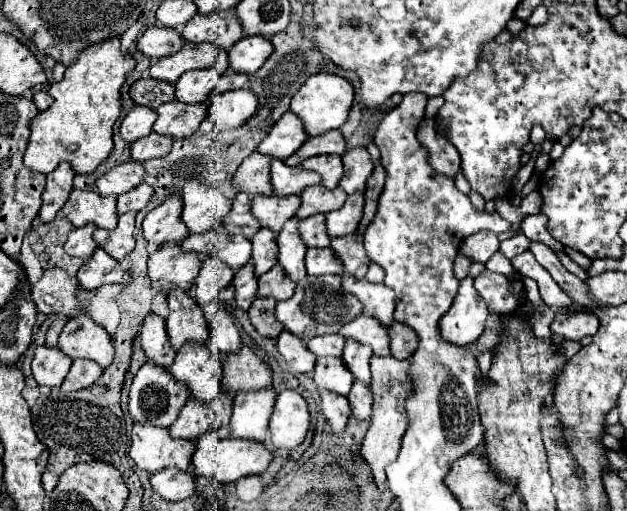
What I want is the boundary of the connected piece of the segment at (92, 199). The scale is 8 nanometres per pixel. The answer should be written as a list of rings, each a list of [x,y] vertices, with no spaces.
[[[73,189],[63,207],[63,213],[75,227],[95,223],[97,227],[111,231],[117,225],[115,201],[117,197],[103,197],[97,191]]]

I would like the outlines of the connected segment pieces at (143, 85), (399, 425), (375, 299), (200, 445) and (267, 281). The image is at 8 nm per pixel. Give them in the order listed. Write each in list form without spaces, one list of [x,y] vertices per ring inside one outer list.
[[[143,77],[131,85],[129,95],[137,105],[147,105],[149,109],[157,109],[159,105],[175,99],[175,89],[171,83]]]
[[[373,355],[370,359],[371,382],[370,391],[373,393],[373,417],[371,427],[365,435],[361,455],[373,469],[375,483],[379,489],[385,489],[385,467],[395,461],[401,445],[401,437],[407,429],[407,413],[405,413],[405,397],[411,393],[411,381],[408,373],[410,369],[408,360],[399,361],[391,355],[379,357]]]
[[[343,275],[343,289],[353,293],[363,303],[363,313],[379,319],[385,327],[393,323],[395,295],[383,283],[371,283],[367,279],[355,281],[355,277]]]
[[[203,433],[203,437],[199,437],[195,443],[197,443],[197,451],[195,451],[193,461],[191,461],[193,473],[197,477],[217,479],[221,483],[231,483],[231,481],[237,481],[237,479],[247,477],[247,475],[263,473],[269,467],[269,463],[273,461],[273,451],[269,451],[259,441],[243,441],[237,437],[219,439],[215,433]]]
[[[277,263],[263,277],[259,277],[259,297],[275,297],[277,301],[291,297],[295,291],[295,283],[287,277],[283,267]]]

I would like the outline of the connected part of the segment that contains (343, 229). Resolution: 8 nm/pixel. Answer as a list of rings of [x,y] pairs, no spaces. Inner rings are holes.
[[[353,193],[347,197],[345,205],[337,211],[327,213],[327,231],[331,237],[341,237],[353,233],[363,215],[363,193]]]

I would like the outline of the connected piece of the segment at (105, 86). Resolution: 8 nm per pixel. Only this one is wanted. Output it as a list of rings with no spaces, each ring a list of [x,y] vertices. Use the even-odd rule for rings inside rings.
[[[111,37],[83,49],[75,63],[67,67],[63,81],[49,87],[49,95],[53,97],[51,107],[31,121],[31,139],[25,151],[25,165],[47,175],[61,161],[69,161],[75,173],[93,173],[113,149],[111,129],[121,113],[119,89],[133,67],[135,59],[133,55],[121,51],[119,37]],[[67,145],[77,145],[77,149],[69,151]]]

